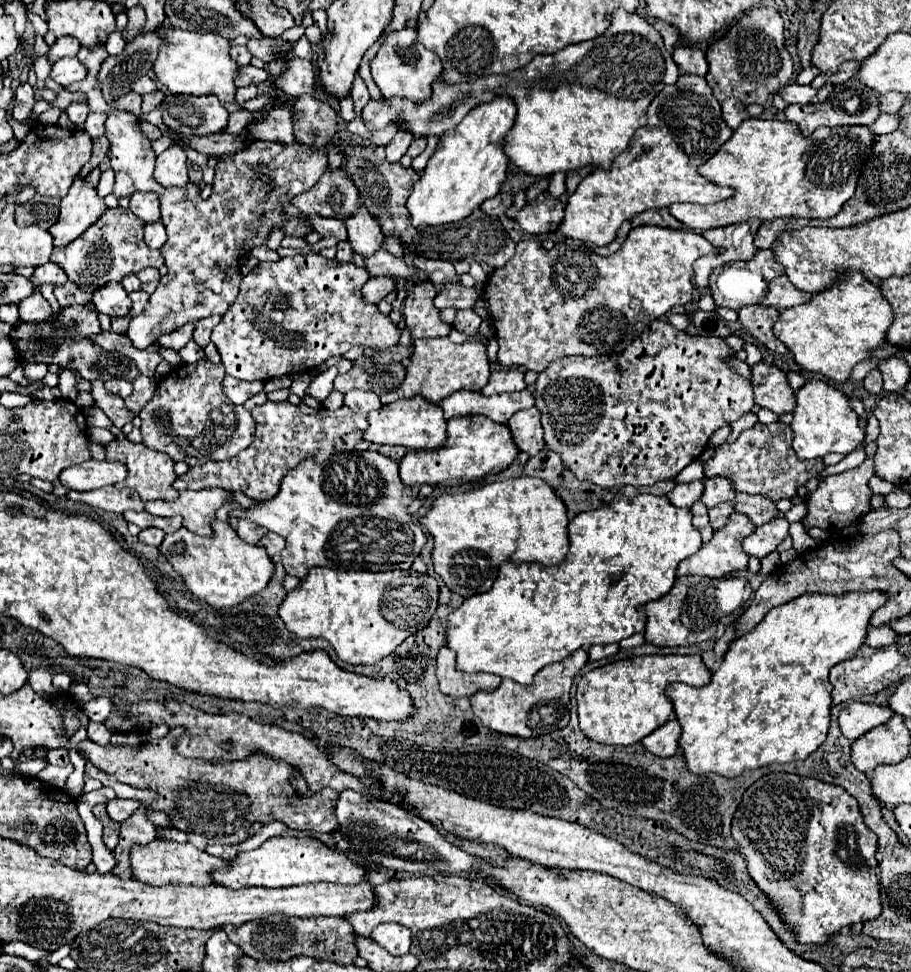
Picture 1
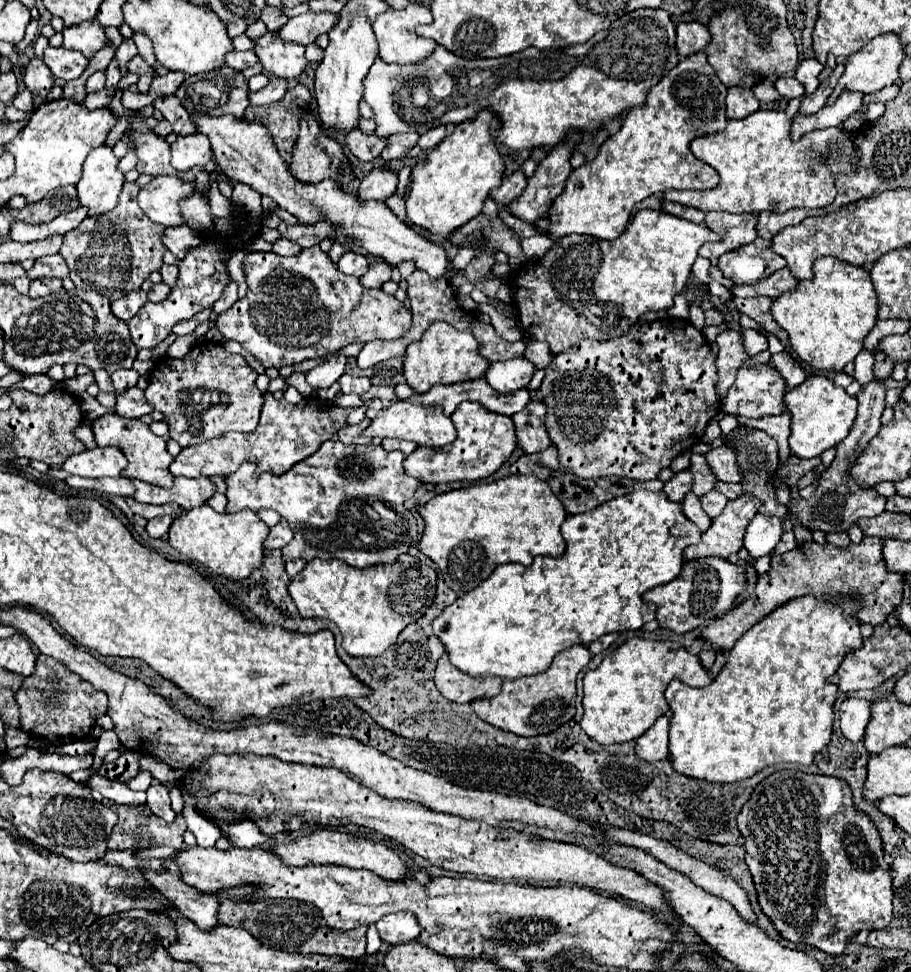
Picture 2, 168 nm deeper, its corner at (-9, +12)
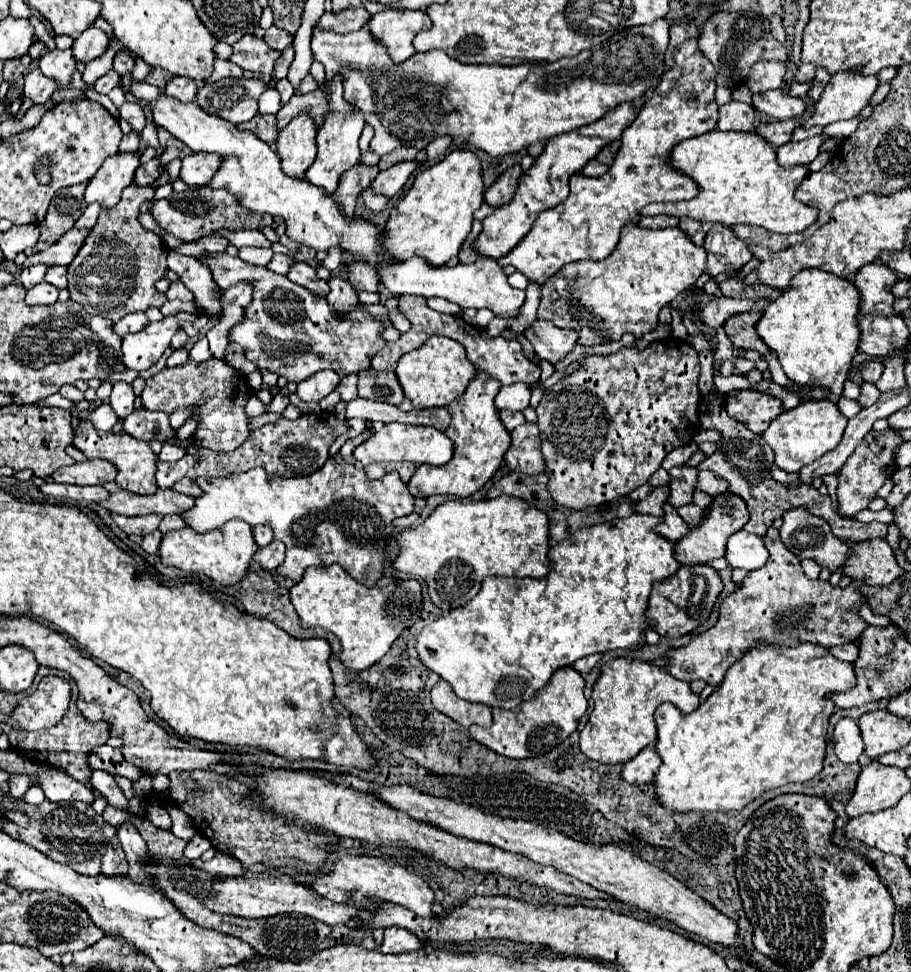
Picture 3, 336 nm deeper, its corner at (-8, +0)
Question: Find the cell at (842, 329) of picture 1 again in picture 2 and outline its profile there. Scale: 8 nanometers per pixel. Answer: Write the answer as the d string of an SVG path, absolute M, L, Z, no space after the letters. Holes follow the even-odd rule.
M833 256L819 258L813 272L815 276L811 280L779 296L771 306L771 314L775 322L787 330L789 342L801 362L815 370L843 372L845 364L853 362L863 350L863 340L877 322L877 292L865 268Z

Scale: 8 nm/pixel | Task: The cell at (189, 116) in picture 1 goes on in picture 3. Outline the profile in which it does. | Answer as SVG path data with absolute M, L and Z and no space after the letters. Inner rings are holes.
M222 78L216 86L202 86L196 104L218 118L240 124L258 114L258 96L268 88L270 84L262 78Z

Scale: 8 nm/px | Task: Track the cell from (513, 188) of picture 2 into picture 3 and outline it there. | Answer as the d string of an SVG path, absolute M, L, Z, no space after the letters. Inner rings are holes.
M512 166L508 168L506 172L500 174L500 178L490 186L486 188L484 192L484 200L490 204L490 206L502 206L502 204L508 204L510 198L514 196L516 188L518 188L518 180L522 176L522 170L520 166Z

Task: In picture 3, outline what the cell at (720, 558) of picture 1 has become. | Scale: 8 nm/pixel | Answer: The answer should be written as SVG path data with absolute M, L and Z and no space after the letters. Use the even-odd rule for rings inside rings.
M720 494L714 496L712 504L706 510L706 516L704 516L702 524L698 524L696 528L690 528L690 532L676 542L676 546L674 546L674 558L680 564L706 564L710 560L722 558L724 552L726 552L728 538L734 532L742 530L742 526L748 522L748 516L750 514L748 514L746 502L740 496L730 496L730 498L724 498Z

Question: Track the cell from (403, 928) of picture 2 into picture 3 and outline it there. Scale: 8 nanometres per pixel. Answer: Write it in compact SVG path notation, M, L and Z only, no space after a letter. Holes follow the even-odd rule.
M386 928L384 930L384 942L380 946L382 954L404 954L422 948L422 942L416 934L404 930L404 928Z

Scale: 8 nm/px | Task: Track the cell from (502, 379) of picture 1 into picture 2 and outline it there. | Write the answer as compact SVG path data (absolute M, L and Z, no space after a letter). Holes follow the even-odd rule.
M511 358L505 362L493 362L485 374L485 380L501 394L525 388L535 372L535 366L527 358Z

